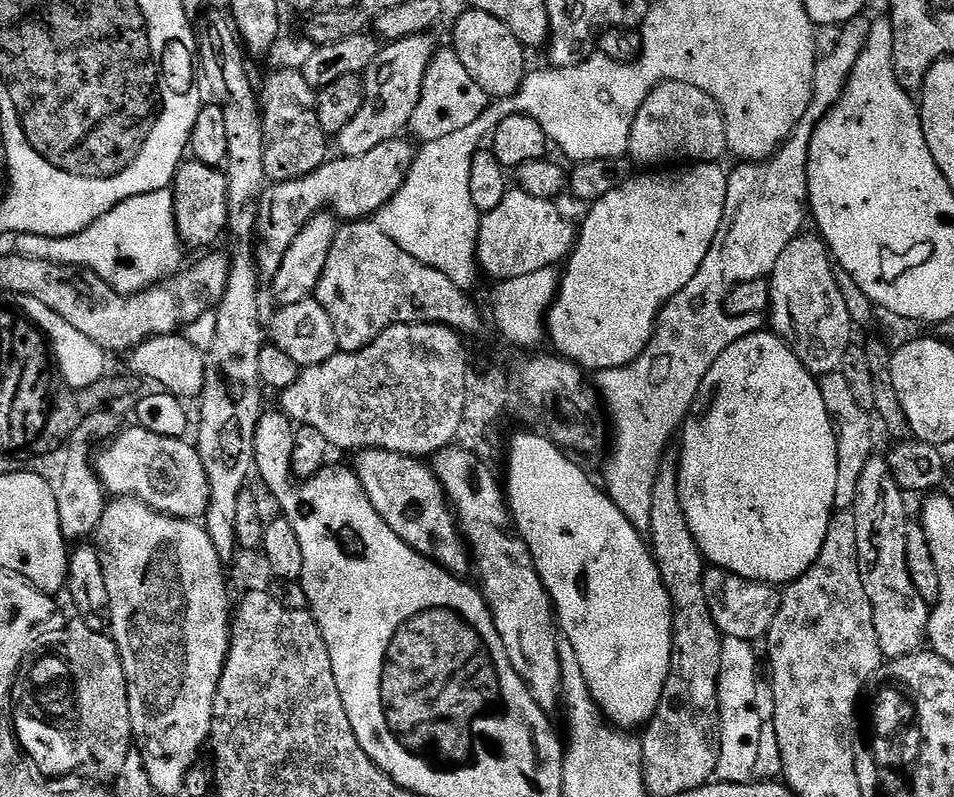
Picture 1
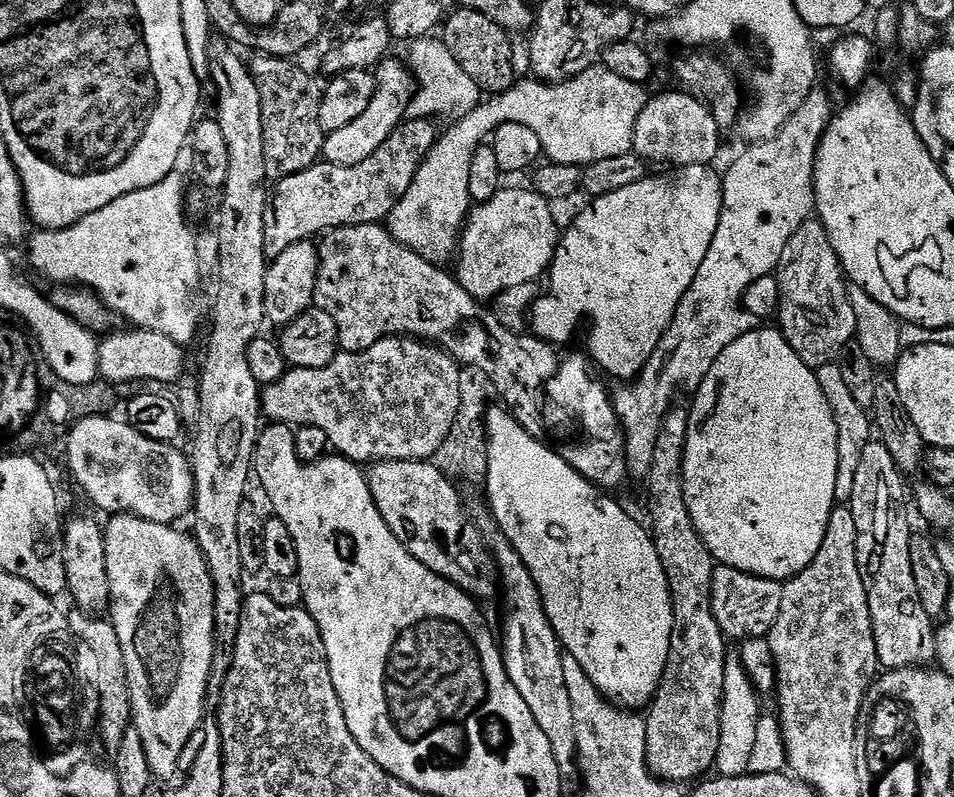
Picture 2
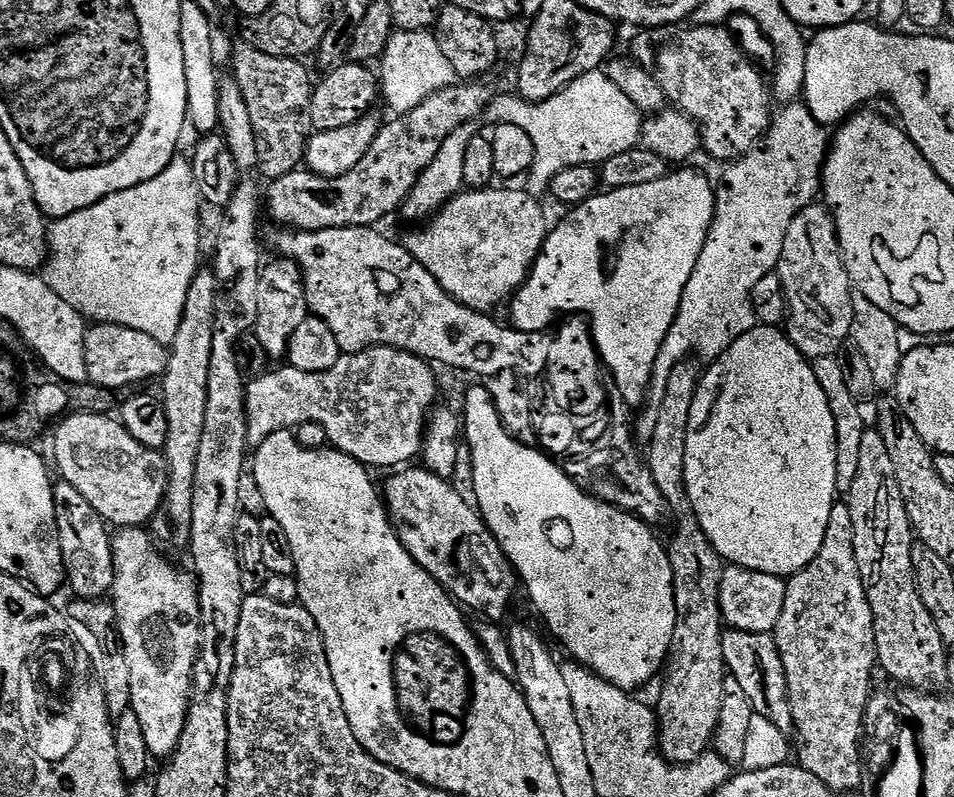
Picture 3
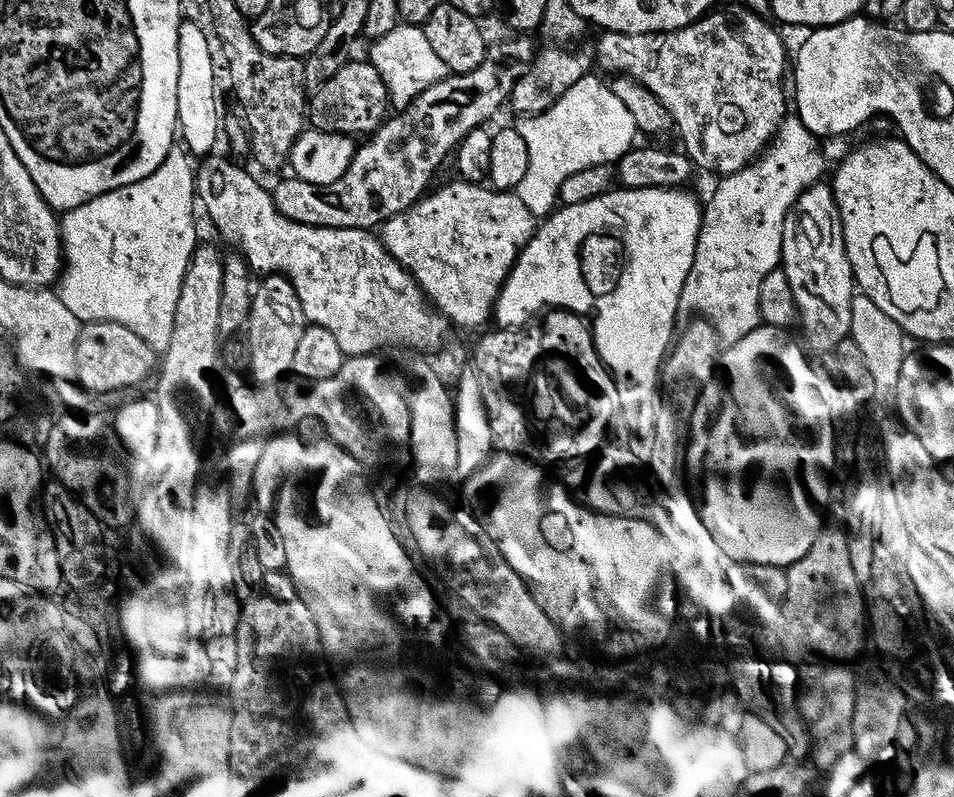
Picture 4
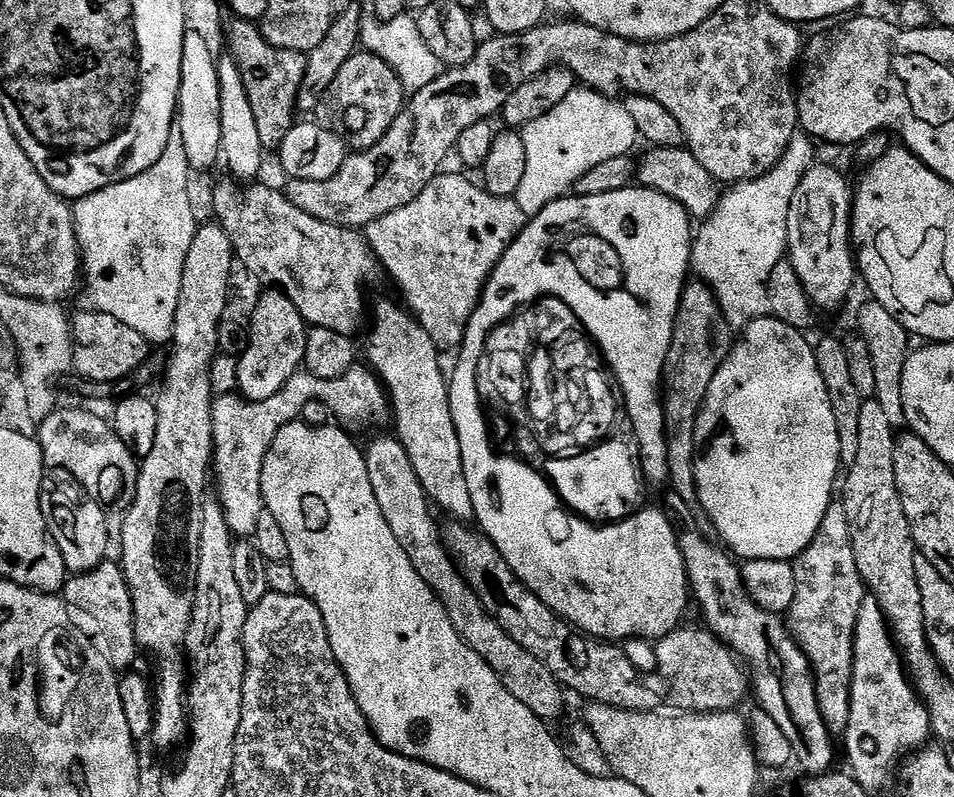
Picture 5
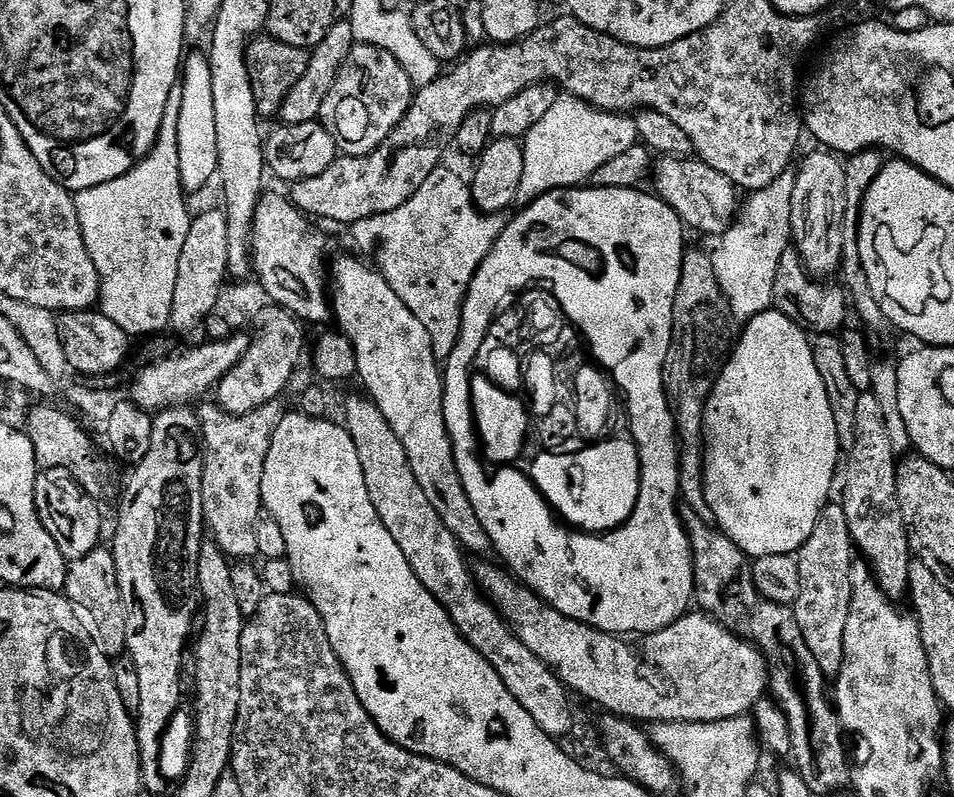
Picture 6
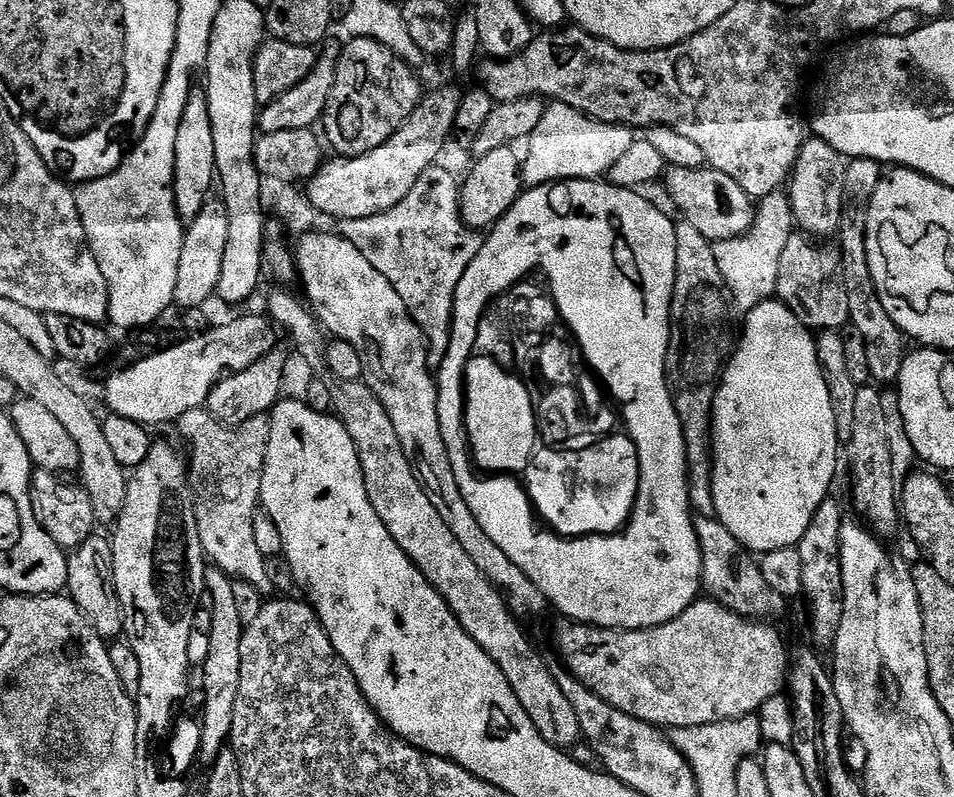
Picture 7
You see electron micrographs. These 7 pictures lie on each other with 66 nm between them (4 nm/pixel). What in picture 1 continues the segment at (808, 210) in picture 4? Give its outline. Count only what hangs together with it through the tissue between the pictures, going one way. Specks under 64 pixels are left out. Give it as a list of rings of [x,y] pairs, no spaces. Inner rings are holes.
[[[801,234],[793,238],[790,246],[782,250],[782,258],[778,258],[774,266],[770,277],[770,328],[787,342],[790,350],[794,350],[798,362],[802,362],[812,376],[819,378],[839,371],[842,356],[854,340],[854,325],[850,310],[846,310],[846,298],[842,298],[842,290],[838,290],[838,282],[834,278],[834,261],[828,251],[828,245],[819,235],[811,235]]]

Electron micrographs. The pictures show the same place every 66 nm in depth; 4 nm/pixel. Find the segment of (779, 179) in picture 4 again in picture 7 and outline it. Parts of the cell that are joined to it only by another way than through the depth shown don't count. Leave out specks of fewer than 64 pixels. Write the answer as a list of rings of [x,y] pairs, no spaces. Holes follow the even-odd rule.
[[[783,191],[771,192],[759,201],[756,218],[746,235],[734,240],[715,241],[714,258],[718,258],[718,270],[722,270],[726,286],[732,288],[732,297],[741,313],[747,314],[758,307],[763,300],[775,297],[778,261],[782,258],[782,250],[792,237],[793,231],[792,201]]]

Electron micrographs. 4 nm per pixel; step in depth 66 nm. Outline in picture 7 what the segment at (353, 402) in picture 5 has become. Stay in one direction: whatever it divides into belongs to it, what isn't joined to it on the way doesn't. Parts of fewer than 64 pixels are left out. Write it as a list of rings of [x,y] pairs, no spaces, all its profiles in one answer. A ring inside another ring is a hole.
[[[202,407],[182,414],[182,418],[178,422],[178,428],[184,435],[185,442],[192,444],[190,483],[192,485],[192,501],[196,511],[198,538],[202,542],[204,555],[233,581],[249,583],[250,586],[256,587],[261,594],[273,591],[269,579],[266,578],[266,557],[254,543],[254,518],[261,507],[262,474],[266,466],[266,446],[270,438],[268,421],[269,417],[262,415],[235,426],[225,426],[208,413],[207,407]]]

